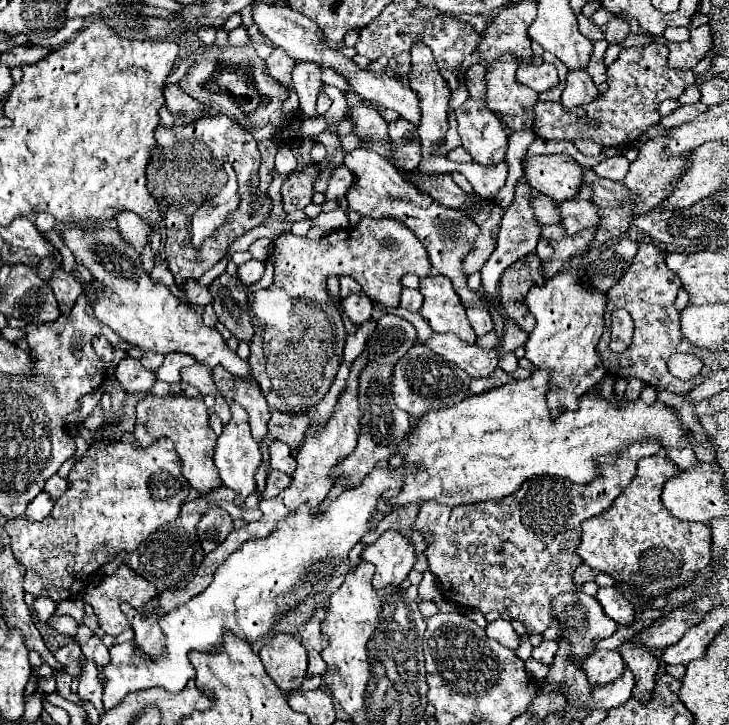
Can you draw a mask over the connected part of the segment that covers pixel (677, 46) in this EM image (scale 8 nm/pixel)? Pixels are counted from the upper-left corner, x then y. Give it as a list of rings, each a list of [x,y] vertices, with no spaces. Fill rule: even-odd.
[[[702,25],[702,27],[692,29],[688,41],[668,43],[668,49],[670,49],[668,65],[676,67],[676,69],[692,69],[712,49],[710,27]]]

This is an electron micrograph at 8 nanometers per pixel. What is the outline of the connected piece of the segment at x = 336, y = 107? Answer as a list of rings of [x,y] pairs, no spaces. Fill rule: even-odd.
[[[322,85],[322,91],[332,99],[332,107],[326,111],[326,119],[328,119],[328,131],[345,135],[353,133],[355,124],[346,120],[346,113],[344,113],[344,93],[332,85]]]

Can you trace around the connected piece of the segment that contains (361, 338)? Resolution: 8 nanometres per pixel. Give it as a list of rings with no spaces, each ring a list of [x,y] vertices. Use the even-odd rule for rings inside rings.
[[[372,317],[370,321],[366,321],[364,325],[360,325],[352,335],[346,337],[346,347],[344,347],[344,361],[354,361],[362,351],[364,351],[364,345],[366,345],[366,339],[368,335],[372,333],[372,329],[376,327],[376,319]]]

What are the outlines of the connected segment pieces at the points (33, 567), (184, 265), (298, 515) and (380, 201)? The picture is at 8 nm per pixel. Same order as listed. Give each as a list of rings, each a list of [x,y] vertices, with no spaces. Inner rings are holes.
[[[168,439],[154,441],[148,449],[134,447],[134,443],[124,441],[94,441],[80,461],[74,463],[66,493],[56,501],[52,513],[40,521],[32,523],[26,517],[16,517],[4,525],[10,535],[10,547],[14,557],[26,567],[24,589],[34,597],[50,597],[54,601],[64,601],[80,595],[86,587],[86,577],[100,569],[104,563],[112,561],[120,551],[136,551],[136,547],[148,539],[160,525],[178,517],[190,485],[182,475],[180,457],[176,457],[174,445]]]
[[[224,115],[216,117],[206,117],[200,121],[194,121],[186,127],[158,127],[156,129],[156,141],[158,149],[152,153],[152,159],[148,163],[146,175],[148,175],[148,189],[152,195],[162,195],[162,209],[164,211],[164,223],[166,223],[166,243],[164,243],[164,255],[168,261],[168,269],[172,271],[176,285],[184,285],[186,277],[182,273],[192,273],[194,271],[194,251],[190,247],[190,217],[192,213],[206,201],[208,195],[214,195],[224,187],[226,175],[222,165],[230,161],[232,165],[240,165],[240,195],[242,195],[242,205],[230,219],[232,223],[232,233],[236,237],[244,235],[248,229],[254,225],[260,225],[266,215],[270,213],[270,199],[262,197],[254,203],[250,201],[248,195],[248,185],[252,173],[260,167],[260,153],[256,147],[256,139],[236,121]],[[184,259],[184,261],[178,261]],[[192,261],[192,263],[190,263]]]
[[[400,465],[396,469],[382,469],[382,467],[374,467],[372,473],[368,473],[368,477],[364,477],[364,481],[354,487],[344,491],[336,501],[332,501],[332,505],[322,509],[320,513],[310,515],[308,507],[300,507],[296,513],[292,513],[288,519],[280,521],[278,529],[266,537],[266,539],[252,539],[248,543],[244,543],[238,551],[234,551],[214,573],[214,581],[204,589],[204,593],[192,597],[186,605],[170,611],[168,615],[164,615],[160,619],[160,627],[166,635],[166,649],[168,655],[164,657],[156,657],[156,659],[148,659],[146,655],[136,653],[134,643],[122,643],[122,645],[114,645],[110,649],[110,663],[104,667],[104,675],[106,675],[106,683],[104,683],[104,707],[112,709],[116,707],[128,693],[136,693],[140,689],[148,689],[148,687],[164,687],[170,689],[174,693],[178,693],[180,689],[186,687],[186,683],[192,679],[194,675],[194,667],[188,659],[188,651],[196,649],[196,651],[216,651],[222,647],[222,633],[224,629],[234,631],[238,637],[244,637],[248,641],[252,639],[260,639],[266,633],[272,631],[272,625],[294,605],[298,605],[302,599],[306,599],[308,595],[316,595],[322,593],[326,587],[328,589],[338,589],[344,581],[344,575],[350,569],[350,561],[348,561],[348,553],[350,549],[366,535],[370,533],[370,523],[374,519],[376,511],[376,503],[380,499],[380,495],[386,489],[402,489],[404,485],[404,477],[408,473],[416,471],[416,467],[412,465]]]
[[[358,147],[350,153],[344,153],[342,165],[348,167],[352,175],[356,177],[356,181],[352,183],[352,189],[348,189],[346,193],[350,209],[358,211],[364,217],[378,219],[378,217],[390,215],[404,221],[404,225],[408,225],[426,247],[434,271],[450,277],[454,291],[460,295],[462,303],[474,309],[488,307],[488,303],[478,293],[470,291],[468,277],[464,277],[464,269],[462,269],[464,253],[472,249],[472,241],[476,241],[476,233],[480,233],[480,229],[476,229],[476,223],[468,217],[468,213],[458,209],[448,209],[440,205],[436,199],[428,197],[426,193],[420,193],[408,181],[404,181],[402,173],[390,161],[384,161],[384,157],[380,157],[378,153],[372,153],[372,149]]]

